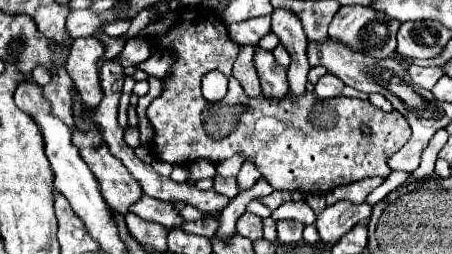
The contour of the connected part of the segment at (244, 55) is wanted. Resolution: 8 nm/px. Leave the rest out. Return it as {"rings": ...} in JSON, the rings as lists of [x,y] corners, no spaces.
{"rings":[[[241,46],[239,58],[235,60],[235,66],[233,66],[233,74],[241,82],[243,90],[249,94],[249,98],[261,96],[259,76],[253,66],[253,46]]]}

